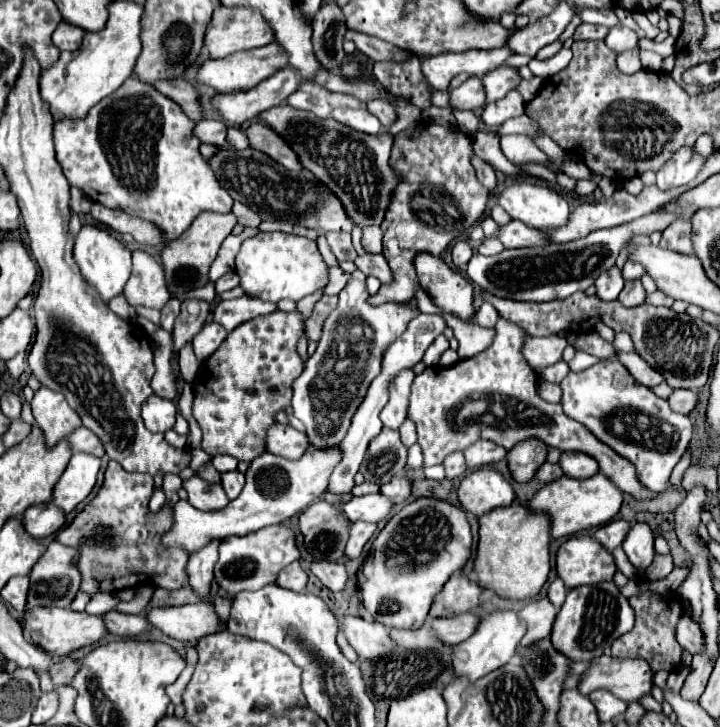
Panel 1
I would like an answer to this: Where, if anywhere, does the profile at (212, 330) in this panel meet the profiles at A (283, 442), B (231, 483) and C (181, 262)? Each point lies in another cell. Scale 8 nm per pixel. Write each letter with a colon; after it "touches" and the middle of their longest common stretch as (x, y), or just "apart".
A: apart
B: apart
C: apart

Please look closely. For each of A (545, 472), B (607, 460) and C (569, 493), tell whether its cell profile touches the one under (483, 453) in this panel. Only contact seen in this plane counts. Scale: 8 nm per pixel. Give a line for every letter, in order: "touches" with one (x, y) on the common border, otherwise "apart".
A: apart
B: touches (487, 440)
C: apart

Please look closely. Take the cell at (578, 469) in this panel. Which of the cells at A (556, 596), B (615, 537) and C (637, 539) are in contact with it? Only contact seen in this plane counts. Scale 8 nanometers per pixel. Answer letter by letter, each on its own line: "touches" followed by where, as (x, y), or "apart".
A: apart
B: apart
C: apart

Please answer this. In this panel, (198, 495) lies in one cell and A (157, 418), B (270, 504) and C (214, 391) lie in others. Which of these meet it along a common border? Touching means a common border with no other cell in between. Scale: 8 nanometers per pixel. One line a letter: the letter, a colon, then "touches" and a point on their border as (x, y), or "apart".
A: apart
B: touches (206, 510)
C: apart

